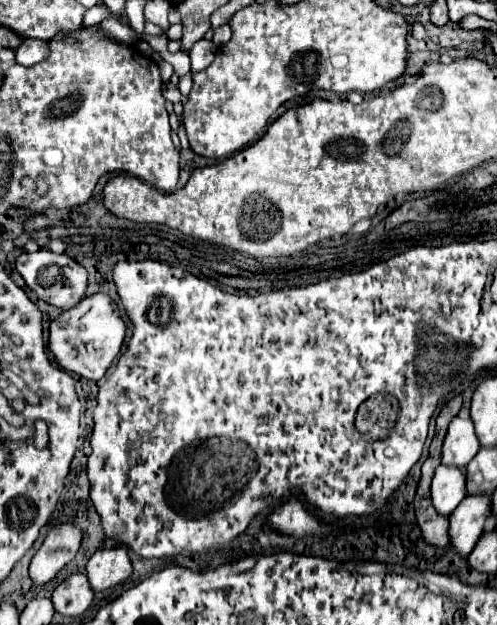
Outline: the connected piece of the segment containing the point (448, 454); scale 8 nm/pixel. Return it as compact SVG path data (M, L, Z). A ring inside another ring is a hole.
M459 416L453 418L453 422L449 424L445 442L443 442L443 460L441 464L445 466L467 466L467 462L471 458L475 458L475 454L479 452L479 440L475 436L473 430L473 422L471 420L461 420Z

